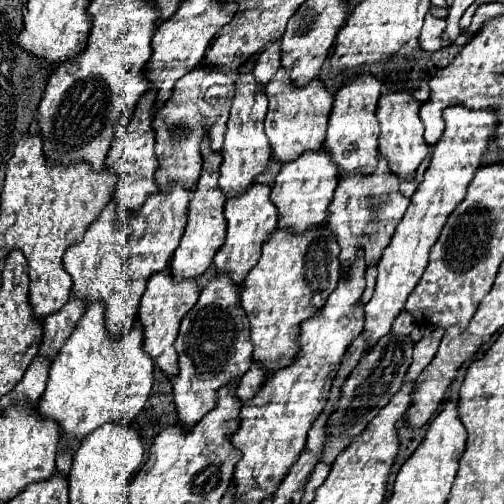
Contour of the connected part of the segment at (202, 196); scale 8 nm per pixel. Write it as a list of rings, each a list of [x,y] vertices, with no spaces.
[[[203,140],[201,146],[203,154],[203,170],[201,178],[197,182],[197,190],[193,192],[193,198],[189,202],[189,212],[187,212],[187,228],[181,238],[179,248],[173,254],[171,260],[171,276],[173,280],[189,280],[201,276],[213,262],[213,256],[225,242],[225,232],[227,232],[227,220],[223,216],[223,206],[225,206],[225,196],[217,184],[219,178],[219,166],[221,166],[221,154],[215,154],[209,150],[209,140]]]

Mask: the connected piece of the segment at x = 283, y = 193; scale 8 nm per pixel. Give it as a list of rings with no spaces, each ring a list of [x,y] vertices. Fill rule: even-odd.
[[[325,150],[305,152],[297,160],[283,164],[281,172],[277,174],[277,182],[271,190],[271,202],[275,204],[275,208],[279,208],[277,228],[289,230],[293,234],[301,234],[301,232],[307,232],[309,228],[323,224],[327,218],[327,206],[333,200],[337,182],[339,182],[337,166],[333,164],[331,156]]]

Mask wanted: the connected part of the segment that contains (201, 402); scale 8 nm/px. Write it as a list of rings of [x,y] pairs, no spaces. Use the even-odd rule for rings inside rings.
[[[217,274],[201,292],[199,302],[183,318],[175,342],[179,352],[179,376],[171,380],[177,420],[185,430],[191,430],[207,412],[215,408],[217,390],[237,382],[251,366],[253,344],[249,338],[249,320],[239,304],[239,288]]]

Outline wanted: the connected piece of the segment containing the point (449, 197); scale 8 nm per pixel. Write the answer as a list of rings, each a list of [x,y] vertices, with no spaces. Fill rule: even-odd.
[[[451,106],[443,112],[443,118],[445,132],[433,146],[433,158],[429,168],[425,170],[423,182],[415,190],[411,204],[391,238],[391,244],[383,250],[383,258],[377,264],[377,286],[373,298],[369,300],[369,304],[365,304],[363,336],[367,340],[367,350],[373,348],[373,344],[377,344],[381,336],[387,336],[391,332],[393,320],[403,310],[409,294],[413,292],[427,268],[429,250],[437,242],[447,222],[447,216],[465,198],[467,186],[479,168],[479,158],[487,150],[487,144],[497,128],[497,114],[493,110],[483,112],[469,110],[463,106]]]

